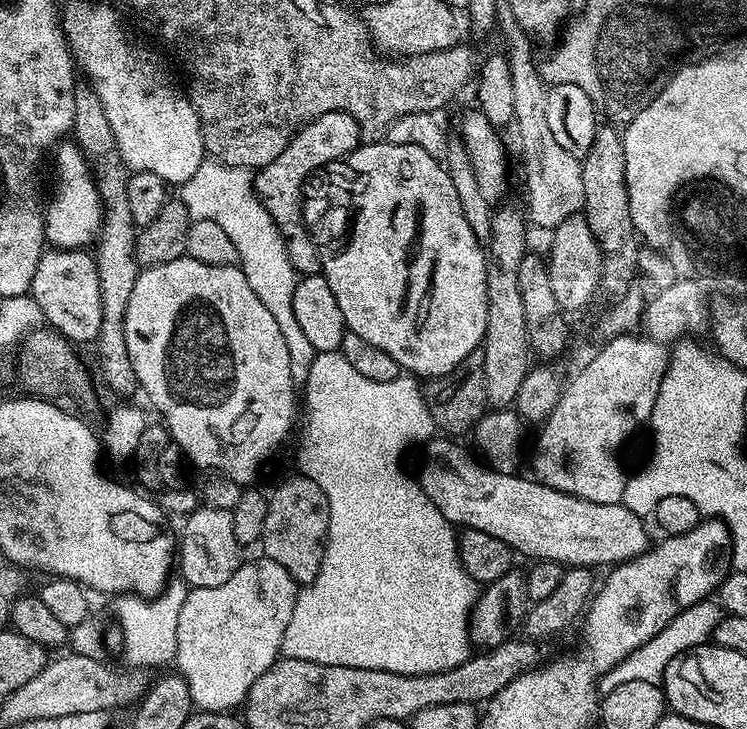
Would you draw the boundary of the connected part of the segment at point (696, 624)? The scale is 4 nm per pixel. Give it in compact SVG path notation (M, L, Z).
M707 599L702 603L690 606L682 614L676 615L654 638L644 643L638 650L632 651L623 662L616 664L606 675L601 676L597 680L597 693L603 697L615 687L622 686L623 682L642 681L661 685L670 662L678 656L683 656L685 652L709 643L714 630L720 625L723 617L723 608L717 601Z

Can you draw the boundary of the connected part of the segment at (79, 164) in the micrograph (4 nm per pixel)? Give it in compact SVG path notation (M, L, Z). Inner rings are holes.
M61 143L55 149L55 156L60 169L56 172L56 193L46 204L44 238L56 250L84 250L96 240L100 231L102 207L99 190L88 160L75 143Z

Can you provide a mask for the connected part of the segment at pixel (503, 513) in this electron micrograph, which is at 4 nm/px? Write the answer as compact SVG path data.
M433 438L427 441L424 452L424 465L421 466L420 472L418 471L418 479L422 490L430 502L434 502L434 506L438 506L438 510L442 510L442 514L455 526L457 529L463 530L466 528L473 528L474 530L482 530L482 534L491 534L492 537L498 538L498 542L506 542L506 546L512 548L513 553L519 554L520 552L524 556L529 556L529 561L539 562L542 560L549 560L555 564L561 566L571 566L574 568L590 568L593 570L599 570L599 568L607 569L609 566L615 566L618 564L625 564L627 560L633 560L642 555L642 553L648 551L650 547L650 539L648 540L648 528L645 521L638 514L631 512L624 503L619 504L603 504L602 502L586 502L582 498L577 496L571 496L565 492L559 492L554 490L550 486L540 483L535 478L529 478L527 480L524 474L517 474L511 476L510 474L498 474L498 470L489 468L487 464L481 462L475 455L471 456L466 449L452 438Z

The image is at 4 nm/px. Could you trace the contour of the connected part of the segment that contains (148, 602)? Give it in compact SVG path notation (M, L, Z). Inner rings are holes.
M172 578L157 596L145 598L124 594L117 599L120 601L116 604L116 616L120 619L120 636L124 639L124 656L130 663L171 665L175 661L178 618L189 591L183 579Z

